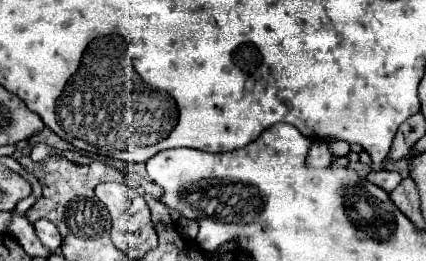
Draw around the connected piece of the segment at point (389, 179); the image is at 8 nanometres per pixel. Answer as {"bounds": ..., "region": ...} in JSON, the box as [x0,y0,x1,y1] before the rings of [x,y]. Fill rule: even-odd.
{"bounds":[366,171,402,193],"region":[[[372,171],[372,173],[368,173],[366,179],[374,185],[378,185],[380,189],[384,189],[386,193],[396,189],[396,185],[402,181],[402,177],[396,171]]]}

